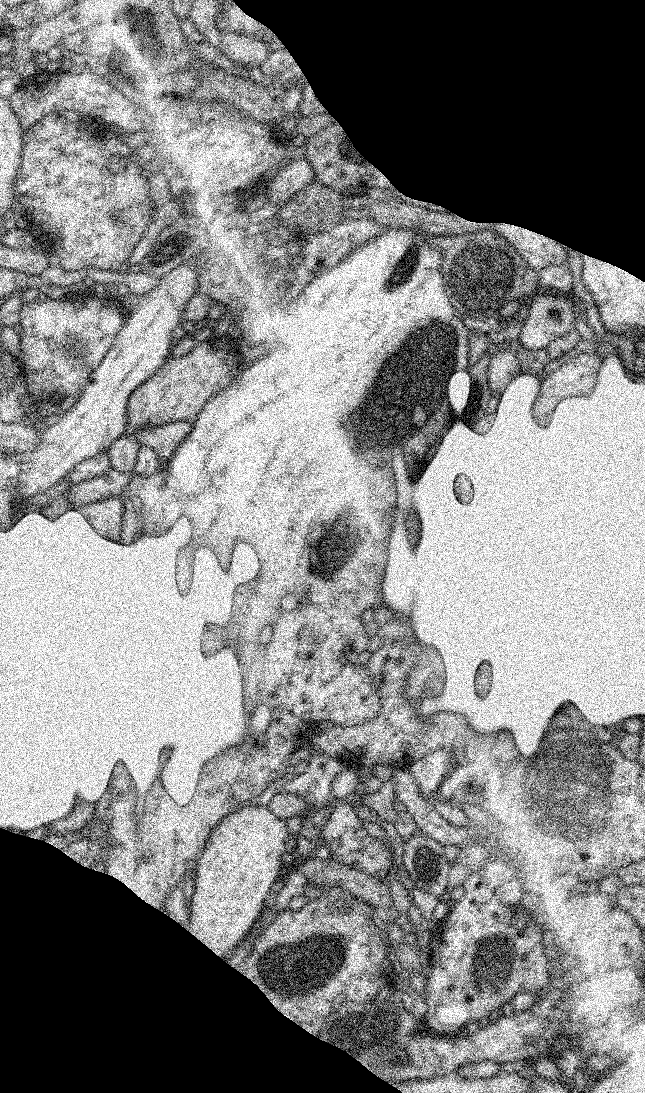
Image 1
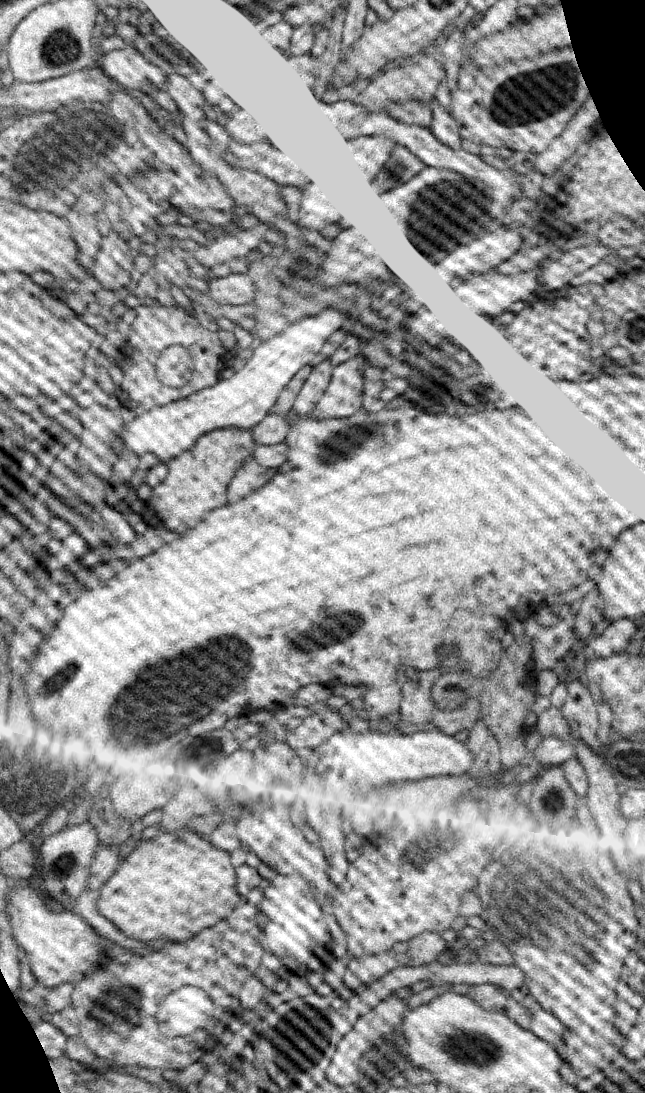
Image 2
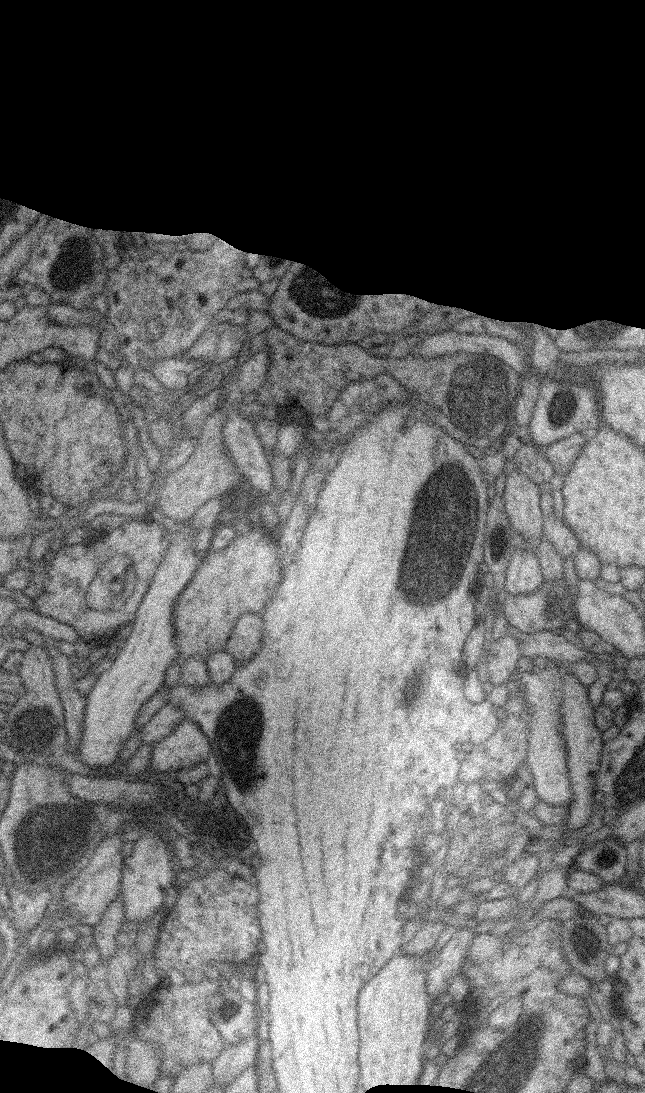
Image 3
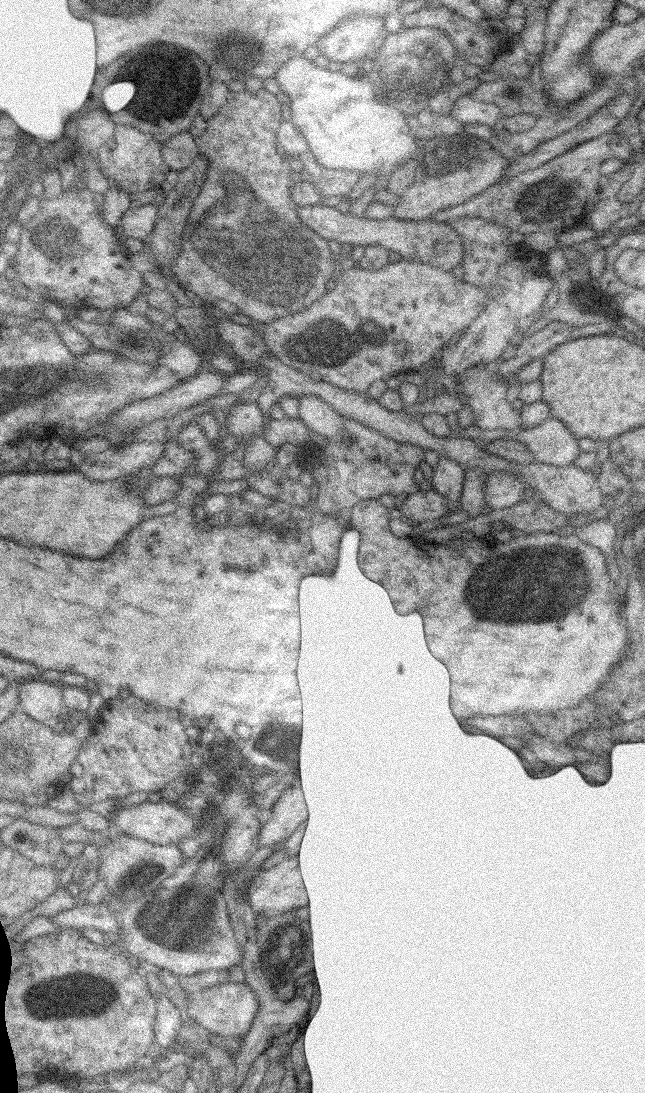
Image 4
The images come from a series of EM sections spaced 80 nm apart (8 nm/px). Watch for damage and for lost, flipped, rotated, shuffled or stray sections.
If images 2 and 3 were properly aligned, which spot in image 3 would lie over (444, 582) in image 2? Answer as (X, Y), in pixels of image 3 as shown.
(382, 807)

